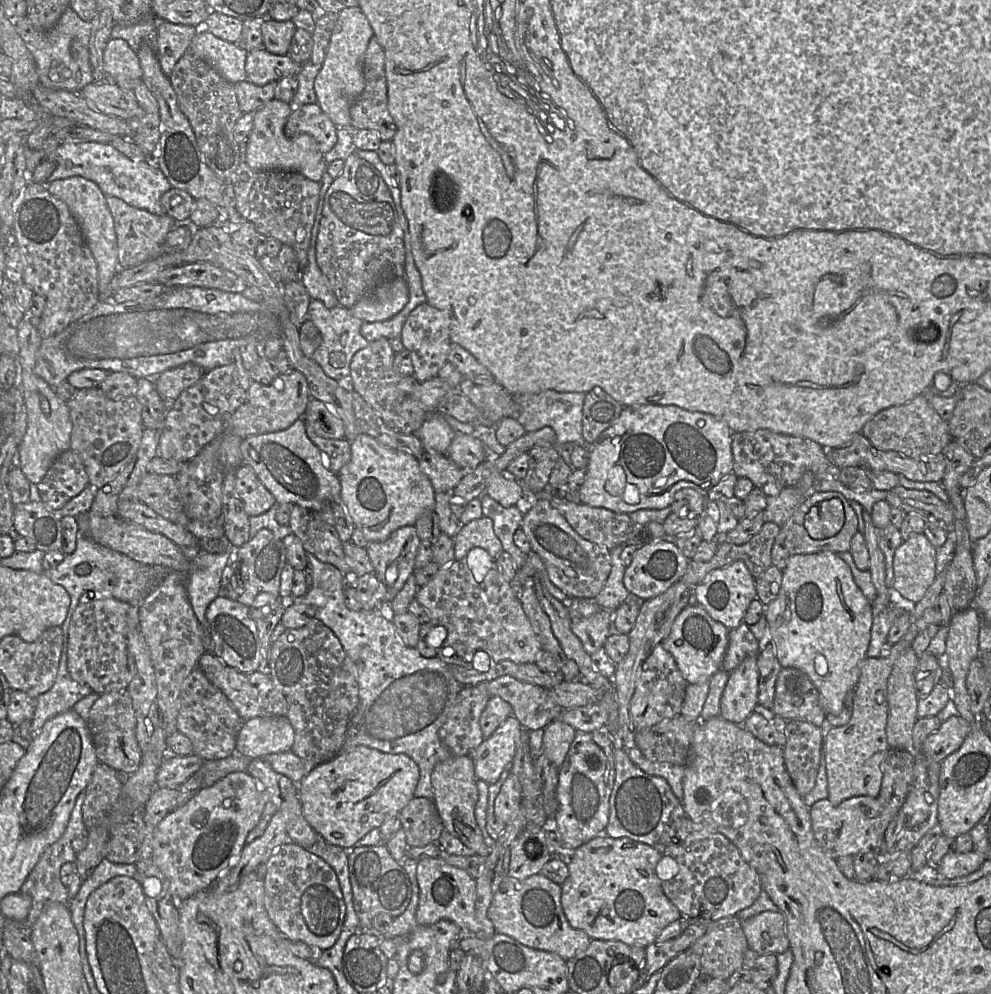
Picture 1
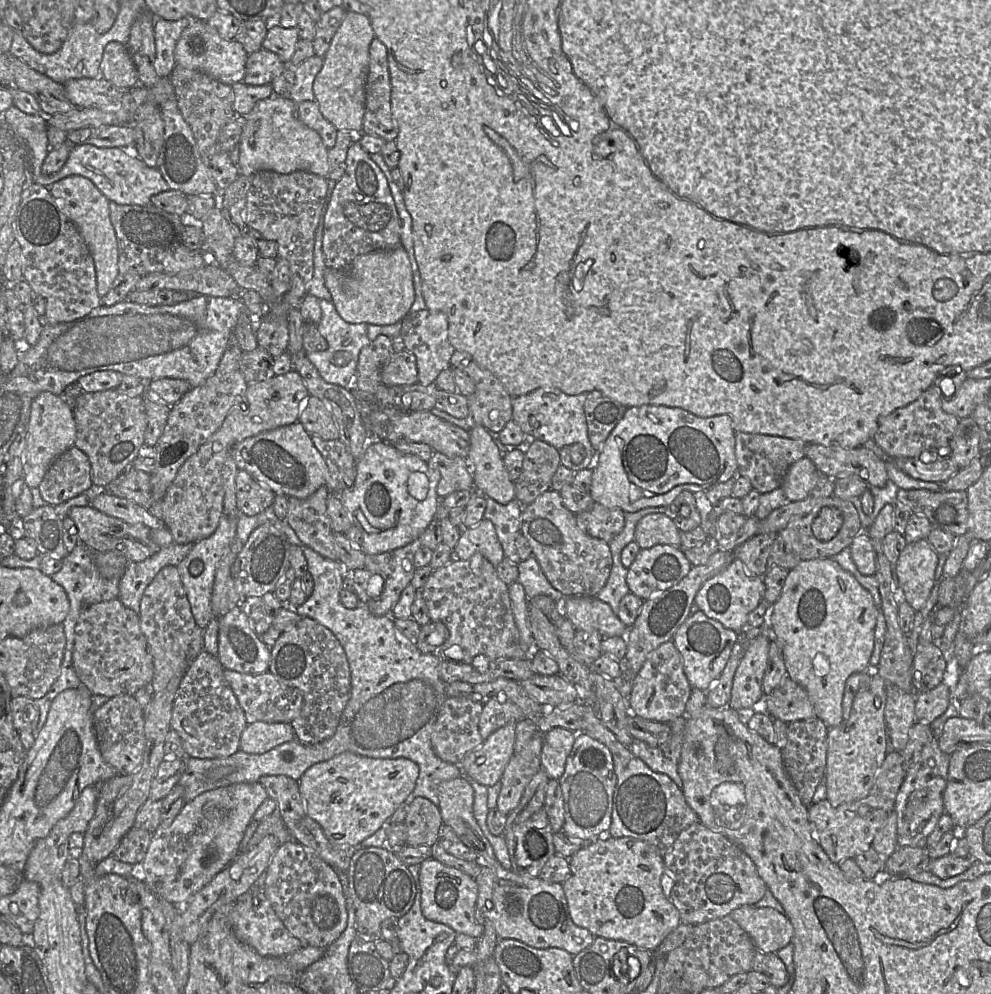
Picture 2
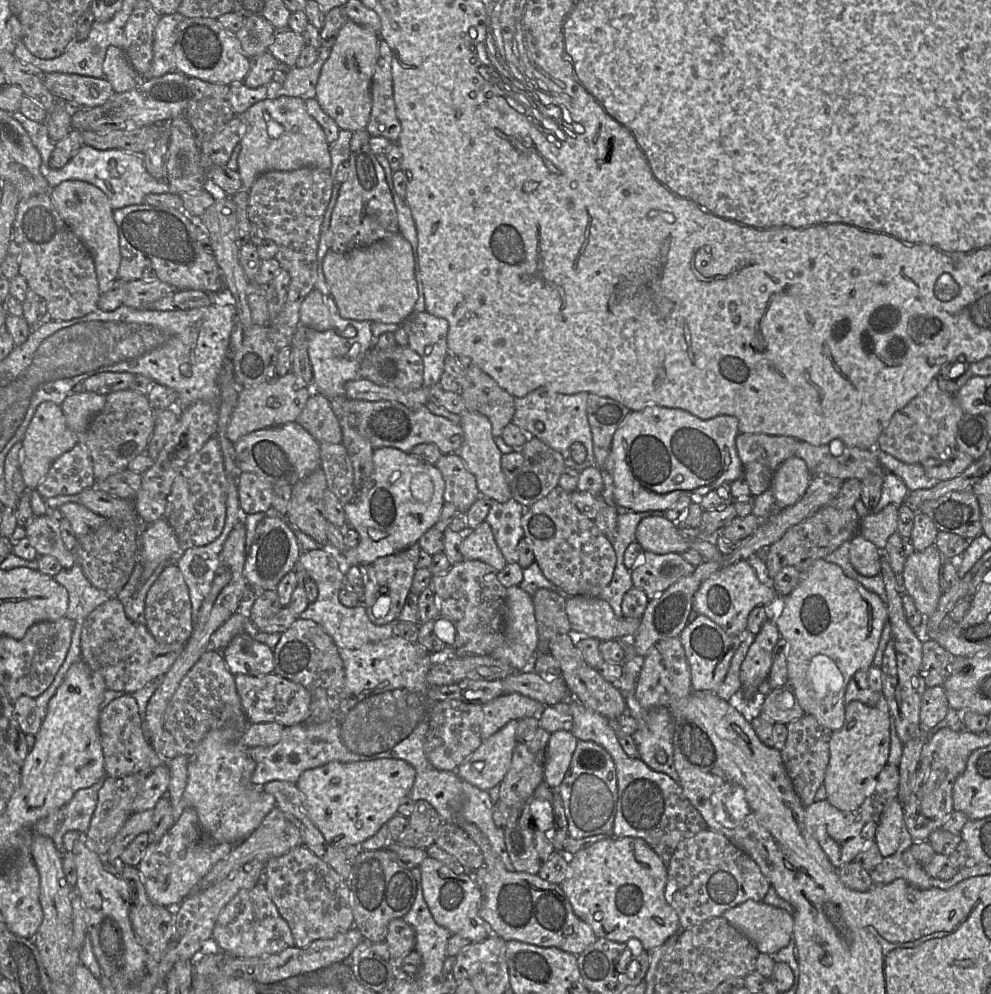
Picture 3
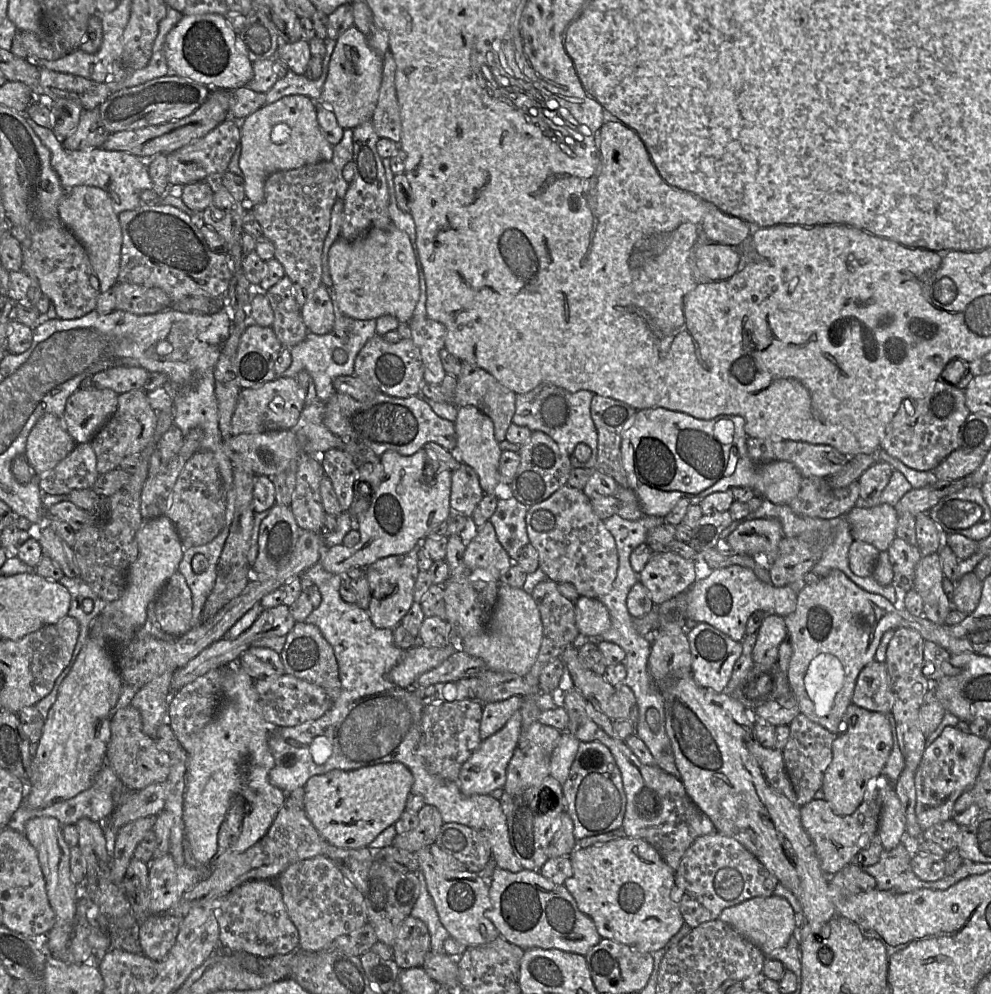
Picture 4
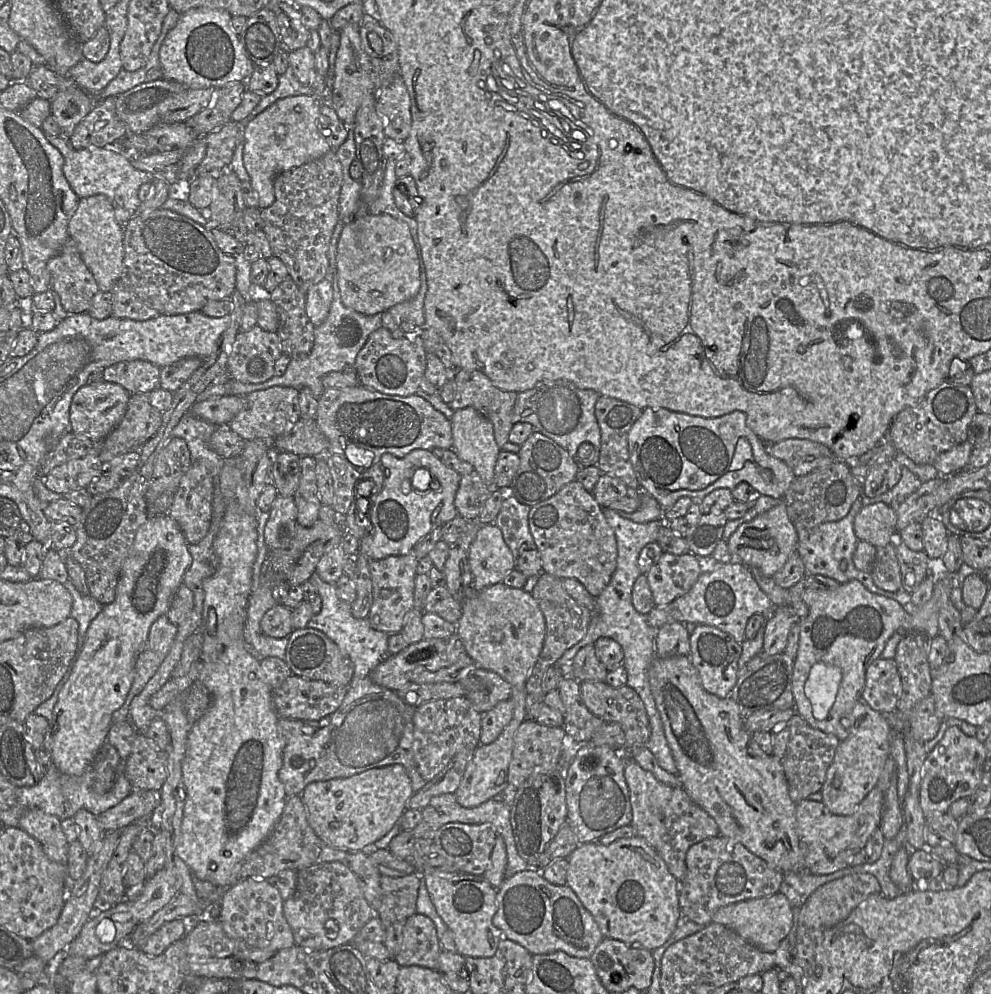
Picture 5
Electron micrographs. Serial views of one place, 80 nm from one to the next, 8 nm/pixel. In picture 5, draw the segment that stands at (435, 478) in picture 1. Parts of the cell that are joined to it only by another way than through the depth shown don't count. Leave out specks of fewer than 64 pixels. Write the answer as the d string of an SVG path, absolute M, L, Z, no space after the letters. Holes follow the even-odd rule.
M476 470L461 476L454 500L458 515L467 521L477 521L485 501L496 489L496 486L487 486Z

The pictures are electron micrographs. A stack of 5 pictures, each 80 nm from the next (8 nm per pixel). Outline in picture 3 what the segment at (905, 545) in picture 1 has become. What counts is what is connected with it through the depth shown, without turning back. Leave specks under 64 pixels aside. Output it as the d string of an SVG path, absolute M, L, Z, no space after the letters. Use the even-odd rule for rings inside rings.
M932 545L912 553L904 565L906 593L912 597L917 610L925 617L935 612L942 595L940 571L943 560L941 553Z

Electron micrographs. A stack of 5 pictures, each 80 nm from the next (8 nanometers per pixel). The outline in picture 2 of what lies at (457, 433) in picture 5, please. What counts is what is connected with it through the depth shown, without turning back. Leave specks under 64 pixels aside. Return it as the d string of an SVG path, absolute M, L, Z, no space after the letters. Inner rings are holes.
M480 425L469 430L467 461L471 466L475 488L500 504L515 499L515 484L509 478L500 453L489 431Z

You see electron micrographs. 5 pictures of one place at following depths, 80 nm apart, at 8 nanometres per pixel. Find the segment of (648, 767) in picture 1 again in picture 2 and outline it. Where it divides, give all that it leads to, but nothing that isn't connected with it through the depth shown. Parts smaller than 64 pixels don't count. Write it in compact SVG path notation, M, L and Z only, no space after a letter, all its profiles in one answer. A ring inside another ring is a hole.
M684 715L669 723L671 737L669 742L662 747L649 747L646 743L633 739L629 748L633 755L641 759L651 770L666 774L680 789L682 789L682 781L678 773L678 762L686 719L687 717Z

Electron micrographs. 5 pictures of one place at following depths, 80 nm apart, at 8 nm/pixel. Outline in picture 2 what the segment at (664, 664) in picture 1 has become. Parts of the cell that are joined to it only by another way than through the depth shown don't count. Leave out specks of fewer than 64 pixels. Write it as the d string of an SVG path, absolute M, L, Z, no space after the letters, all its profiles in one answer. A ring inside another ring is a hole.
M672 640L662 643L644 661L629 688L627 704L630 712L641 718L670 723L684 716L685 706L691 694L691 686L683 669L680 652Z

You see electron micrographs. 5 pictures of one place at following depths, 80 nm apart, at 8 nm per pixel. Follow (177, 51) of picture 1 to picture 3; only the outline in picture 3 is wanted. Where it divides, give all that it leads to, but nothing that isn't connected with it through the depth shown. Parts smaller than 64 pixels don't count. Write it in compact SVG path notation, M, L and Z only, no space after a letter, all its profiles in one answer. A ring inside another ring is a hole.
M179 12L163 15L155 29L153 59L145 79L159 78L176 71L174 47L177 27L186 17Z

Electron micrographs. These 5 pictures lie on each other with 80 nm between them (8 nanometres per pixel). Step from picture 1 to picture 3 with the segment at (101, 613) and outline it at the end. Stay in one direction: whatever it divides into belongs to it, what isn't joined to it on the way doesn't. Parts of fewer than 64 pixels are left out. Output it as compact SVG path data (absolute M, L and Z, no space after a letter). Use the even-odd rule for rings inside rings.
M110 598L89 613L83 623L80 644L81 660L92 671L103 677L107 690L132 695L153 681L159 682L182 654L185 644L177 642L162 644L157 642L145 625L135 623L127 617L122 603L117 598Z

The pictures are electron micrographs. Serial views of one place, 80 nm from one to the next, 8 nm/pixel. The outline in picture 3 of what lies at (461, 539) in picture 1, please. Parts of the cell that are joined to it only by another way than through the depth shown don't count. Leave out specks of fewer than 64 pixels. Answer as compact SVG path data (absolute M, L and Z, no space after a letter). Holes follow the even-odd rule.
M487 521L482 522L464 537L460 551L464 560L482 561L498 572L507 565Z

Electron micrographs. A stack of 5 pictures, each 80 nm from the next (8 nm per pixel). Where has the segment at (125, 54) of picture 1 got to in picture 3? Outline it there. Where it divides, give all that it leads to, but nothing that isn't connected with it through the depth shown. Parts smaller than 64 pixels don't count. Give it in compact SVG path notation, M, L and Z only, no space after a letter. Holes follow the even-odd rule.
M116 46L108 47L103 71L105 79L111 83L116 93L129 91L142 81L128 61L124 50Z

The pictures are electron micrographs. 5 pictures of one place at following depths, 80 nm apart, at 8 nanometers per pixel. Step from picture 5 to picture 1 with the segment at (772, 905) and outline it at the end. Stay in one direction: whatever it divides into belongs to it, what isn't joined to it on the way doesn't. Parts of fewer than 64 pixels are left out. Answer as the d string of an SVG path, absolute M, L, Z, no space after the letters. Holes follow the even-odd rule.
M765 911L741 921L748 948L758 955L780 954L790 948L781 912Z

